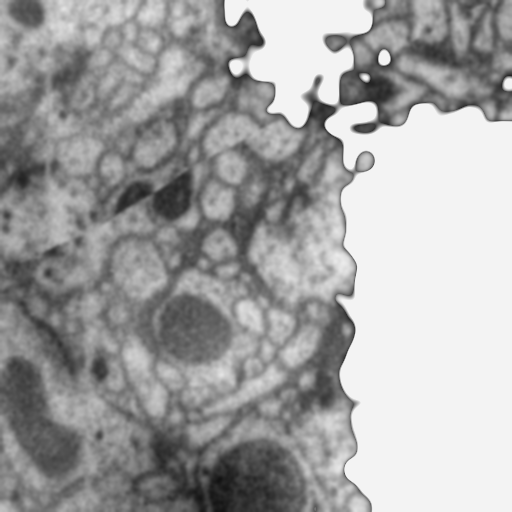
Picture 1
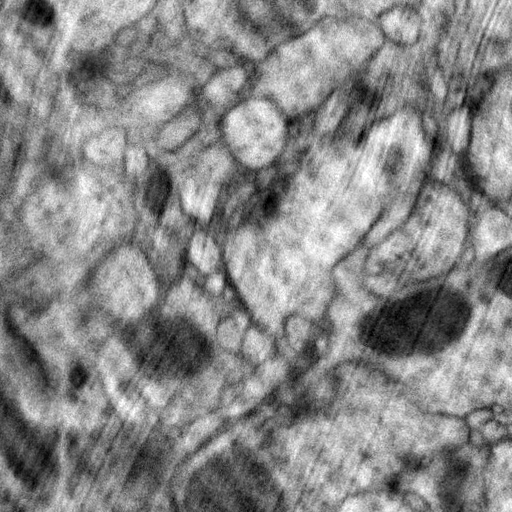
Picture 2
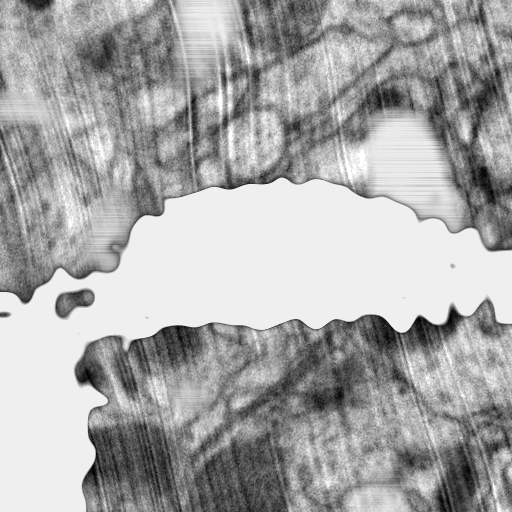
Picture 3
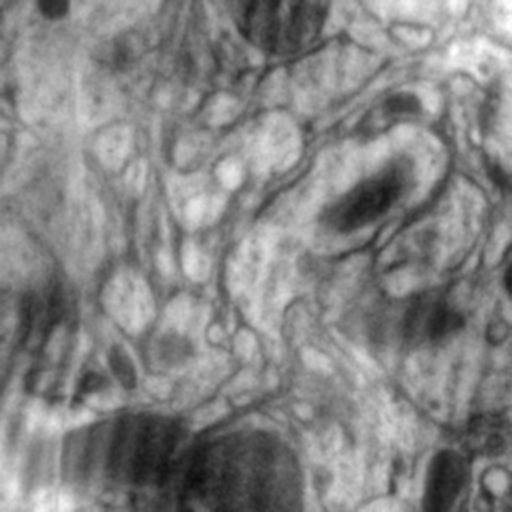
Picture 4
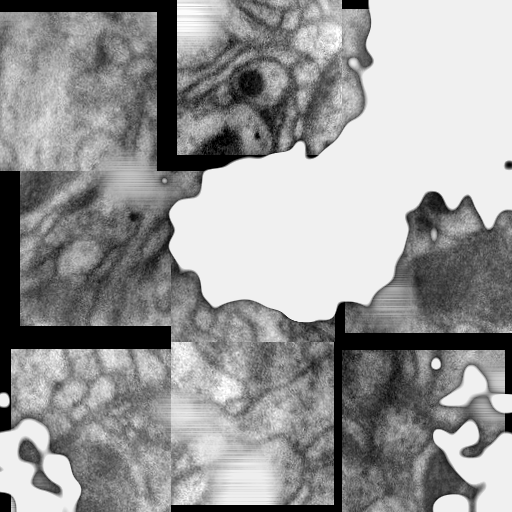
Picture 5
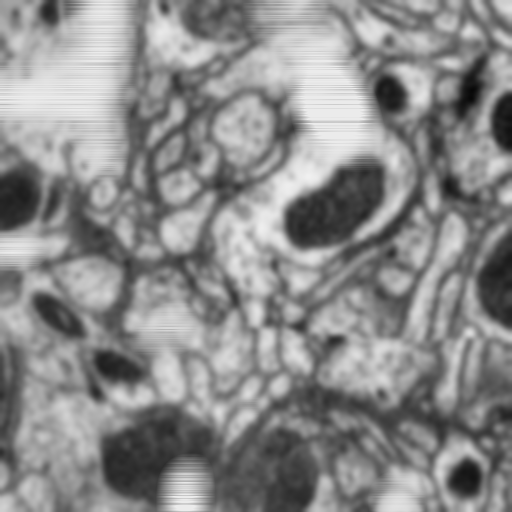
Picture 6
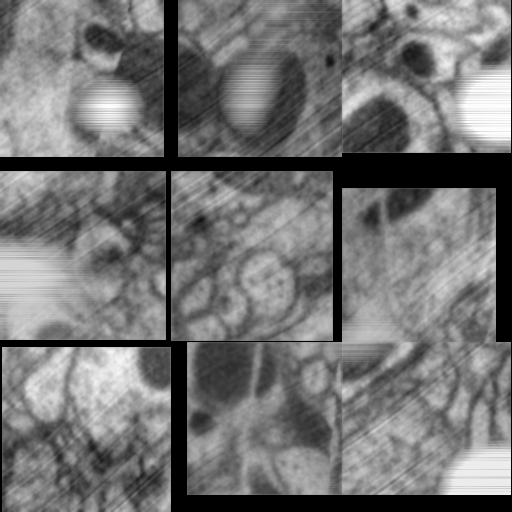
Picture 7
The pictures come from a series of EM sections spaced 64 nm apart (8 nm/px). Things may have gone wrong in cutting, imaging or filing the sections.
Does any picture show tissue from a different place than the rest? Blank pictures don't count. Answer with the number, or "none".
none

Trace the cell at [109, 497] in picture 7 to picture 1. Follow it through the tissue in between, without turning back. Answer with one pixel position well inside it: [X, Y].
[316, 253]

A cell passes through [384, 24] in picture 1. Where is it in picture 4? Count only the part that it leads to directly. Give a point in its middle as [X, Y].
[415, 39]

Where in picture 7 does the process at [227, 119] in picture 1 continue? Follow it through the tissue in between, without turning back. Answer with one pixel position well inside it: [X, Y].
[270, 282]

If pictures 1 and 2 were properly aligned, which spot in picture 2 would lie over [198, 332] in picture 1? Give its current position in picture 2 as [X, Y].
[183, 353]

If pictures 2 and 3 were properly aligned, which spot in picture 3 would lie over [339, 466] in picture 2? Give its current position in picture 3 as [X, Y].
[342, 455]

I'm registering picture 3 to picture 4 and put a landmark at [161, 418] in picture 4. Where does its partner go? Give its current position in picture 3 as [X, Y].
[165, 431]

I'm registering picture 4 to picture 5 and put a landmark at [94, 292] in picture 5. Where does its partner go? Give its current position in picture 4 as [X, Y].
[426, 319]

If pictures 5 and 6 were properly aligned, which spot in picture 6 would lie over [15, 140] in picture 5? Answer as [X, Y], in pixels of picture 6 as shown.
[13, 144]

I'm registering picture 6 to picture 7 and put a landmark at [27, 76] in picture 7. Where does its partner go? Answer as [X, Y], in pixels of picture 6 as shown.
[50, 417]

